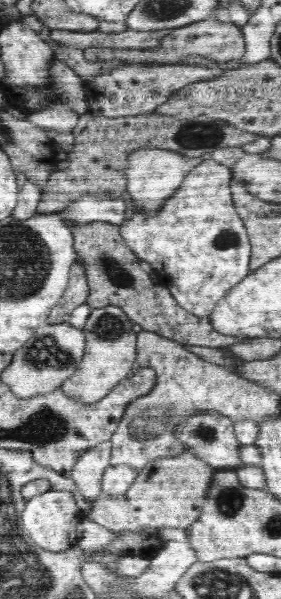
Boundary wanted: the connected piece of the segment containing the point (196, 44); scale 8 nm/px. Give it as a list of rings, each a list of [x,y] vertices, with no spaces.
[[[207,19],[171,29],[160,41],[160,44],[150,50],[90,47],[83,50],[82,53],[89,63],[121,59],[122,61],[128,61],[128,63],[177,64],[181,59],[191,57],[191,55],[199,55],[199,57],[211,59],[215,63],[232,62],[233,60],[241,59],[245,51],[244,37],[237,25],[229,21],[219,22],[219,20]]]

